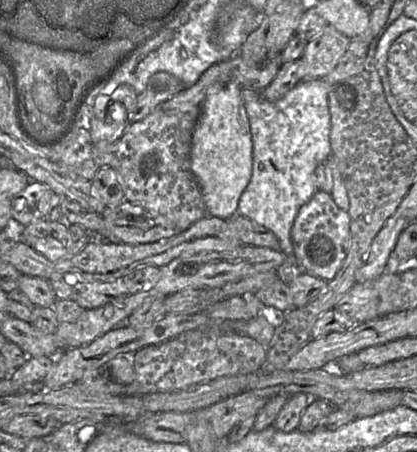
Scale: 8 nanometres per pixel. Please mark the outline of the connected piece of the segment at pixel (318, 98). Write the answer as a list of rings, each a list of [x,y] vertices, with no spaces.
[[[325,79],[302,81],[275,102],[267,101],[261,91],[242,89],[241,96],[249,120],[252,139],[252,174],[238,201],[238,212],[272,231],[287,258],[293,258],[291,229],[299,209],[318,190],[314,171],[331,157],[330,113]]]

